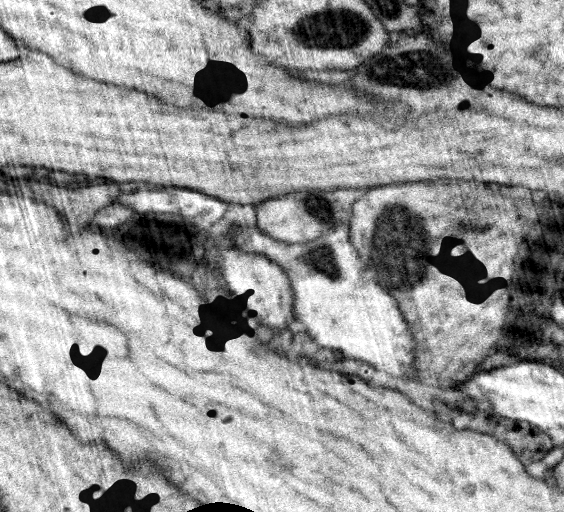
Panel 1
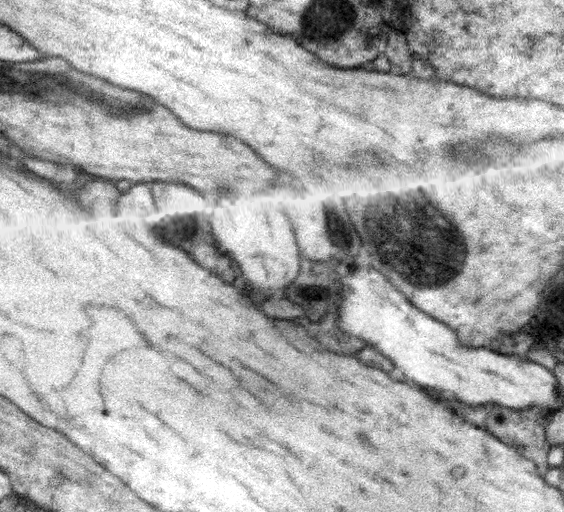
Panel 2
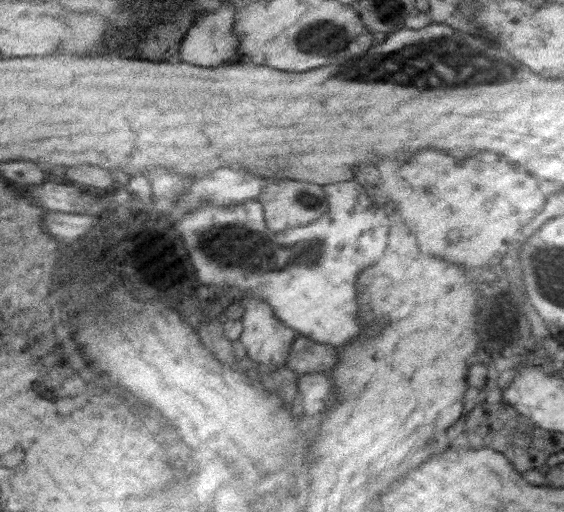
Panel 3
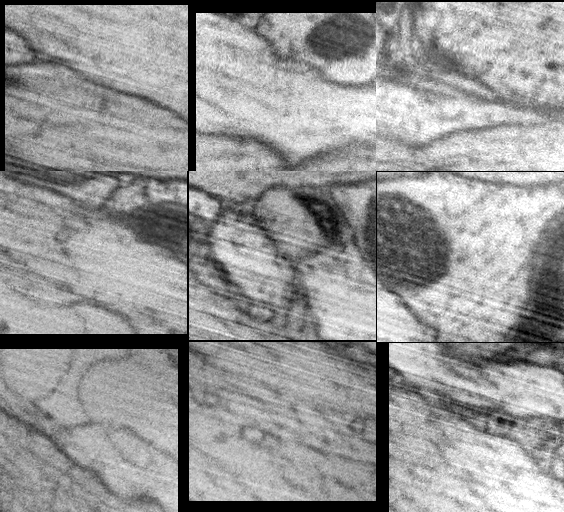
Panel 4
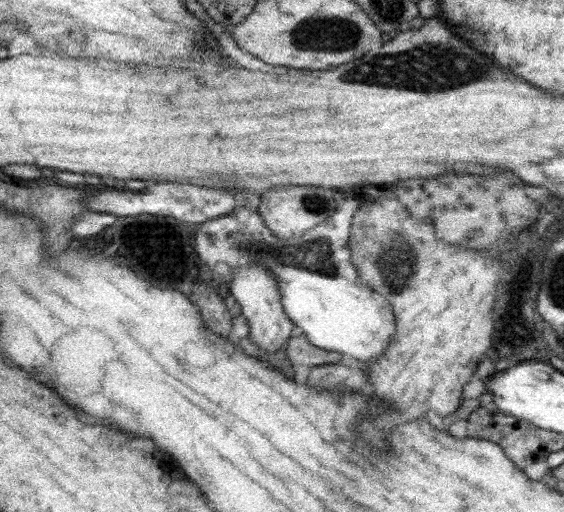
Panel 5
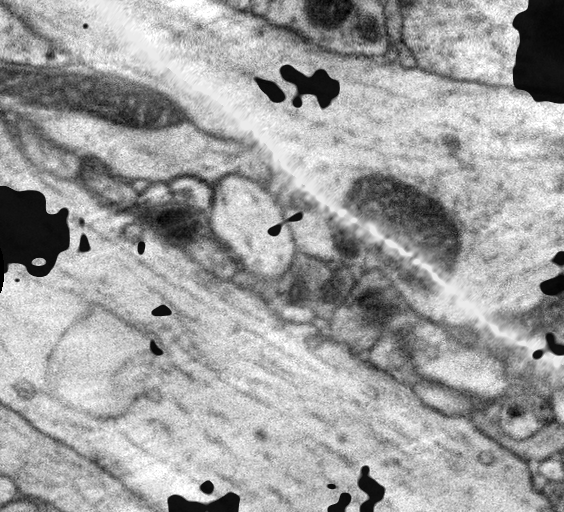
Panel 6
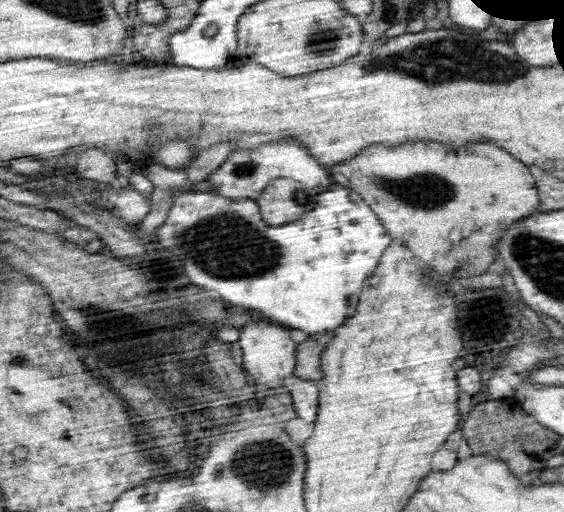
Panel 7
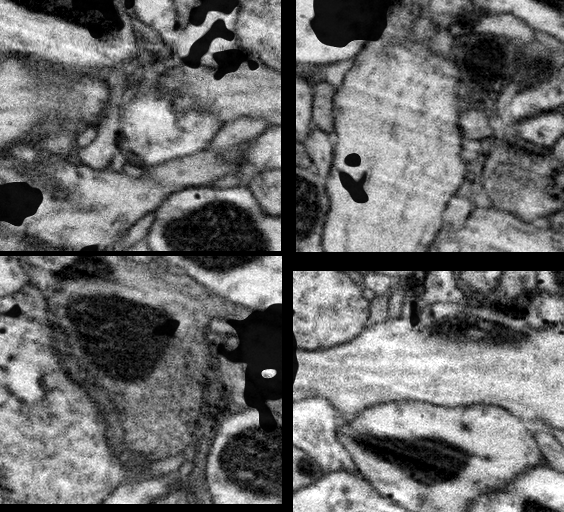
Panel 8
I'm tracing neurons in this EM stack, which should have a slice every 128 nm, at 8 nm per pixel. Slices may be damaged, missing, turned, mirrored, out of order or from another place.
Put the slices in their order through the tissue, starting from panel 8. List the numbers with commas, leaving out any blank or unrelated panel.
8, 7, 3, 5, 1, 4, 2, 6

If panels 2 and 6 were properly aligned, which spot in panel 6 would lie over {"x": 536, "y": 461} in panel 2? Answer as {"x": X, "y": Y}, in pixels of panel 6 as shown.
{"x": 536, "y": 466}

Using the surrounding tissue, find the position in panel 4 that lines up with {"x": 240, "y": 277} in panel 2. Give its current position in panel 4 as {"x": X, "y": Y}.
{"x": 234, "y": 277}

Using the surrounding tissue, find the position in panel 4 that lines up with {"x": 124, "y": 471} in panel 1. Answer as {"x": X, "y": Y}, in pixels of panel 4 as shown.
{"x": 113, "y": 478}

